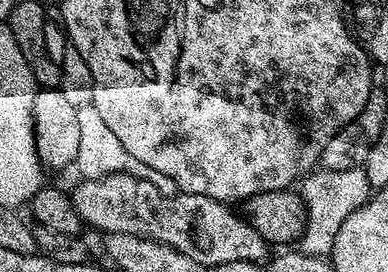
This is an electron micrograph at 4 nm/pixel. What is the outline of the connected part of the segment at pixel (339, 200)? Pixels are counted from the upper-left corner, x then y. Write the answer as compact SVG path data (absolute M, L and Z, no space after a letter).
M361 167L346 170L321 168L306 175L300 186L300 194L307 207L307 225L299 242L300 249L306 255L327 256L331 254L334 240L338 237L346 217L356 212L371 198L369 178Z

